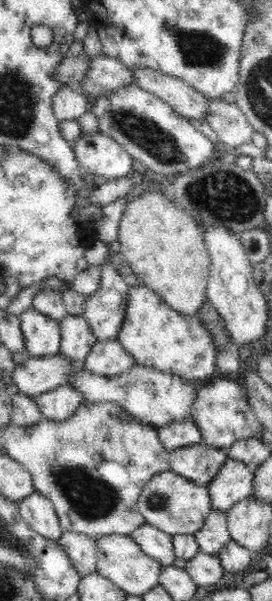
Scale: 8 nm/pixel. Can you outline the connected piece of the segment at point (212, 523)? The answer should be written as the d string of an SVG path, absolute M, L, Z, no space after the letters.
M212 510L205 517L205 524L195 532L194 537L201 551L209 554L218 553L227 542L232 540L228 530L226 513Z

